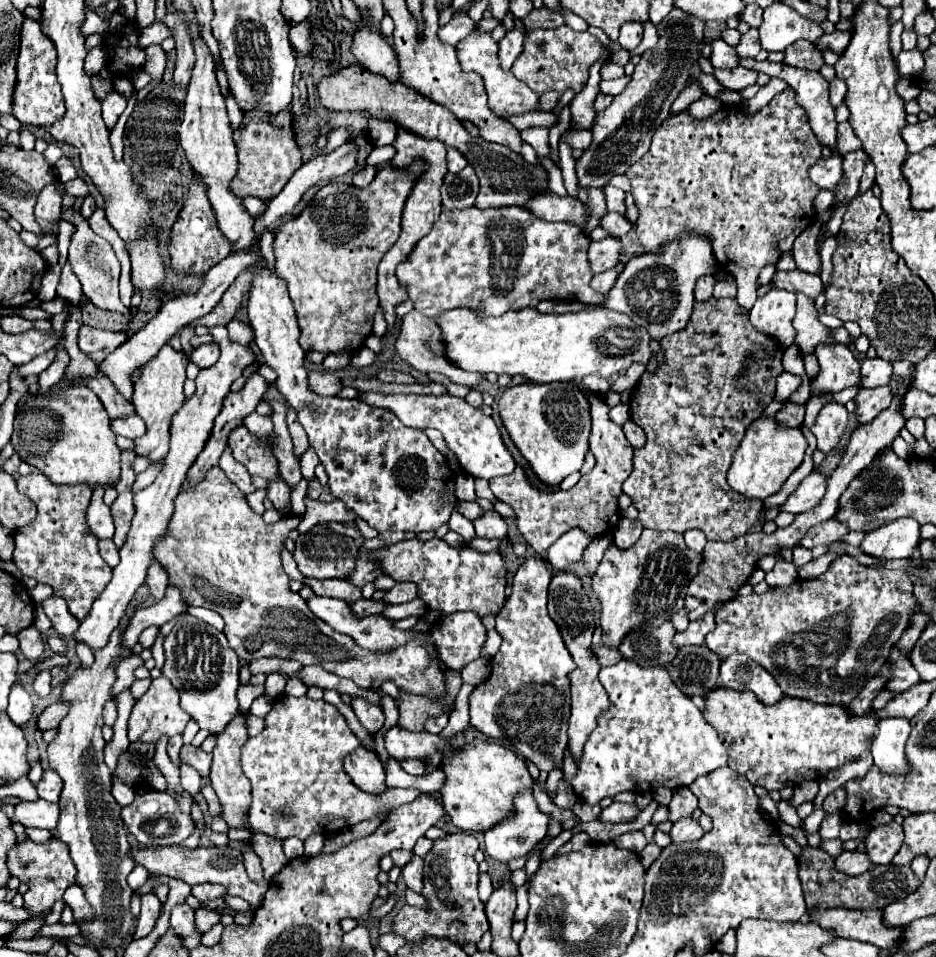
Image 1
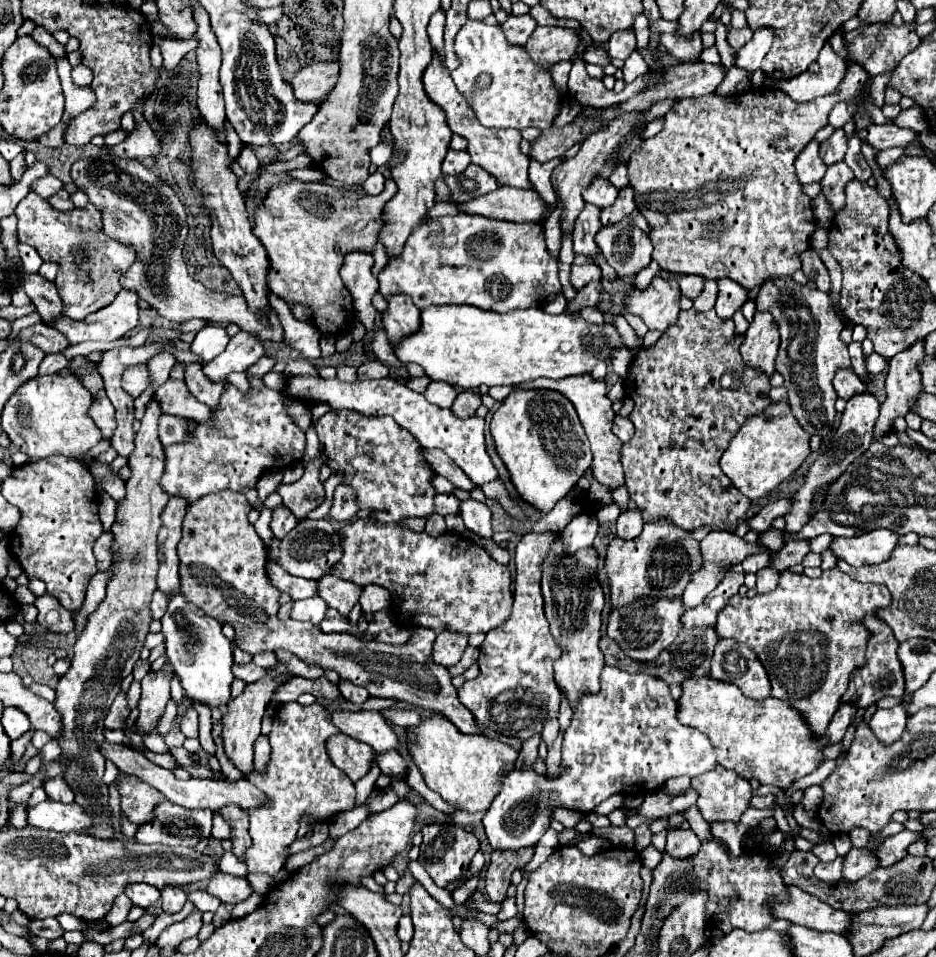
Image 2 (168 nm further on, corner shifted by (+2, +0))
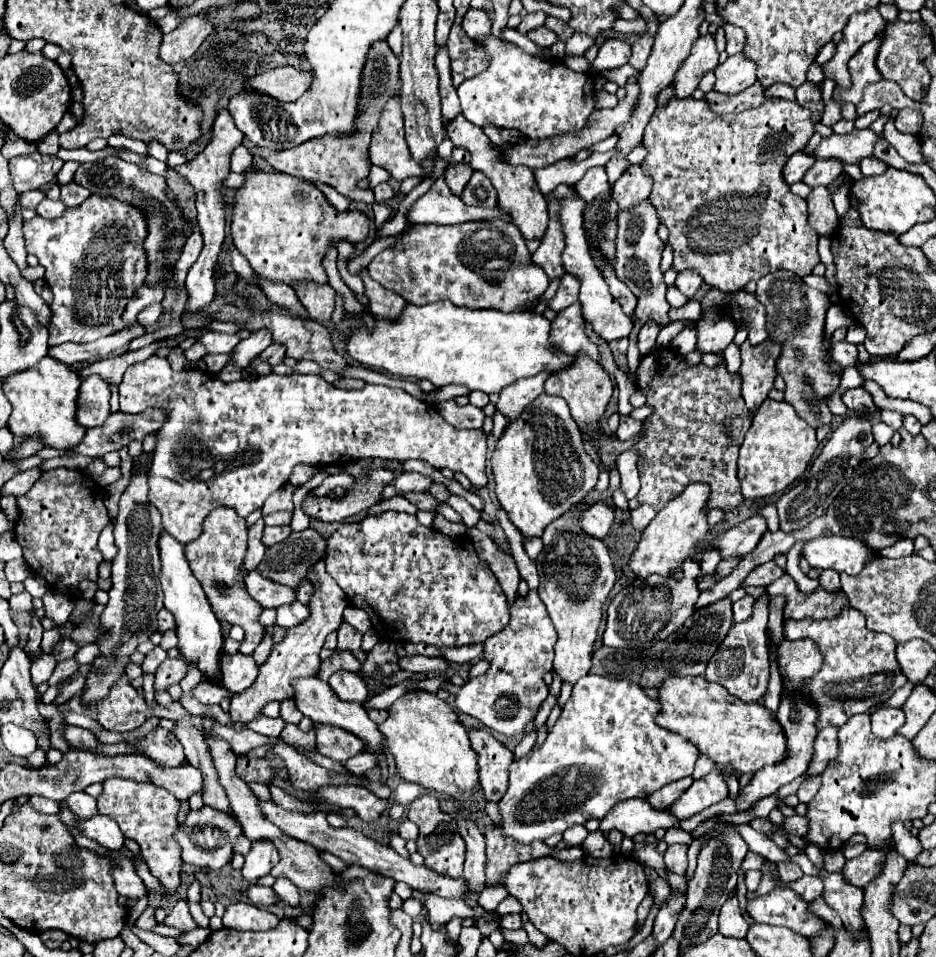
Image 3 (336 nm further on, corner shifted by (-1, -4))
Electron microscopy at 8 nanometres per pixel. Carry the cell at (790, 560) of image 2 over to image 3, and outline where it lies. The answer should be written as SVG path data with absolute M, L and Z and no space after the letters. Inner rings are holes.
M769 562L769 564L761 564L761 566L757 566L753 572L749 572L749 576L745 578L745 582L743 582L743 588L747 588L747 586L761 586L761 588L765 588L765 586L769 586L771 582L775 582L777 578L781 578L785 572L775 564L775 562Z

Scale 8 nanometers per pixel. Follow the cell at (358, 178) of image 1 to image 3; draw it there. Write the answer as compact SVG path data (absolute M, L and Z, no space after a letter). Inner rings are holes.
M379 184L375 190L375 200L381 204L381 202L385 202L385 200L391 200L391 198L395 198L397 196L397 192L389 186L389 184Z

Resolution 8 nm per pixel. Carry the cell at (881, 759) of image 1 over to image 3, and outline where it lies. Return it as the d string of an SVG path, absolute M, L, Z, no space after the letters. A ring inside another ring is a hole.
M885 706L885 708L879 708L871 714L871 730L879 738L895 736L897 728L901 728L903 722L905 722L905 716L903 716L901 708Z

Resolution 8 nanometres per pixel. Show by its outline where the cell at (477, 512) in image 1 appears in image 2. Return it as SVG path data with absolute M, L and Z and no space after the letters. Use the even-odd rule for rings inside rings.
M438 494L436 496L436 512L446 516L446 514L460 514L460 500L454 494Z

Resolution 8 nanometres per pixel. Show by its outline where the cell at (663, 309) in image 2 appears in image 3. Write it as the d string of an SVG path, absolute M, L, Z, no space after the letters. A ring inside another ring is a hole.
M645 324L645 328L639 330L637 336L637 346L639 346L639 354L647 356L649 352L655 350L655 338L659 334L661 328L657 328L657 324Z

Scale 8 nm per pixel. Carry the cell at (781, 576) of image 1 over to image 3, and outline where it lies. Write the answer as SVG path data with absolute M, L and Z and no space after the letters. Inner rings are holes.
M763 596L761 600L755 602L751 618L733 624L723 644L711 656L705 670L705 678L709 682L721 684L723 688L727 688L729 694L737 696L743 702L759 702L767 692L767 684L769 684L769 652L767 652L767 634L765 634L767 618L769 618L767 596Z

